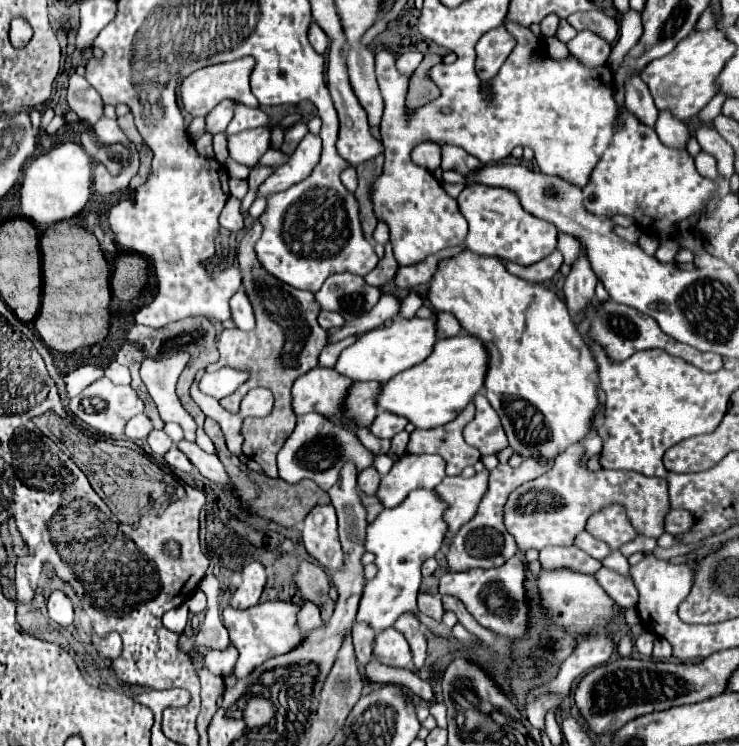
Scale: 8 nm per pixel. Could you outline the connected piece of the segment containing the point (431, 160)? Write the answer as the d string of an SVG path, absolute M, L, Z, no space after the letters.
M420 143L412 151L412 161L428 171L434 171L440 165L440 147L436 143Z

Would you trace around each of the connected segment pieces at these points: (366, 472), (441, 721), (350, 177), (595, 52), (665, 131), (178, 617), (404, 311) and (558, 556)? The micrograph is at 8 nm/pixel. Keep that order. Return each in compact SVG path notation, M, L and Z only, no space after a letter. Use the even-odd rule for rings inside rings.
M366 467L358 471L358 487L366 495L374 495L374 491L378 489L378 483L380 483L380 473L374 467Z
M432 703L430 715L436 719L438 727L446 727L446 707L444 707L444 703Z
M348 167L346 171L342 171L342 183L344 183L344 187L348 189L348 191L356 191L356 187L358 187L358 177L356 177L356 169L354 167Z
M580 31L572 41L568 41L568 51L586 67L598 67L608 61L612 45L598 33Z
M660 111L656 121L656 133L660 141L672 149L686 149L686 143L690 139L688 127L682 121L674 119L668 111Z
M180 605L180 607L172 609L172 611L168 611L162 617L162 621L164 621L164 627L166 629L170 629L174 633L182 633L184 627L186 627L186 621L188 621L188 607L186 605Z
M410 293L404 301L402 301L402 307L398 311L398 317L402 319L410 319L416 315L416 311L422 307L422 299L416 295L416 293Z
M546 547L540 551L540 563L546 569L570 567L580 573L596 573L602 567L600 561L582 553L578 547Z

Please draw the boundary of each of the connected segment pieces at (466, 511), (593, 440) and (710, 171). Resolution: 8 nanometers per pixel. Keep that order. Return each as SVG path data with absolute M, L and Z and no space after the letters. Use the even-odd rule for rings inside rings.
M488 469L476 473L470 479L446 477L442 483L434 487L434 491L448 505L444 511L444 523L448 525L448 531L442 547L442 551L446 551L460 527L476 515L478 503L488 491Z
M594 435L594 437L588 437L584 441L585 455L584 464L587 464L592 455L600 453L602 451L602 437L600 435Z
M700 151L700 153L698 153L698 157L696 157L696 169L698 169L698 173L700 173L700 175L704 175L704 177L708 177L708 179L712 179L712 181L716 181L716 179L718 179L716 159L714 159L712 155L704 153L704 151Z

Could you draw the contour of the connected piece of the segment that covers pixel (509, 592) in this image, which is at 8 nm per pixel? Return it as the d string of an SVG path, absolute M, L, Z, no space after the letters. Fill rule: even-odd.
M520 557L508 559L500 567L492 569L470 569L462 573L448 571L440 579L440 595L454 595L458 597L468 613L486 629L504 635L504 637L524 637L528 625L528 607L524 603L524 575L526 563Z

